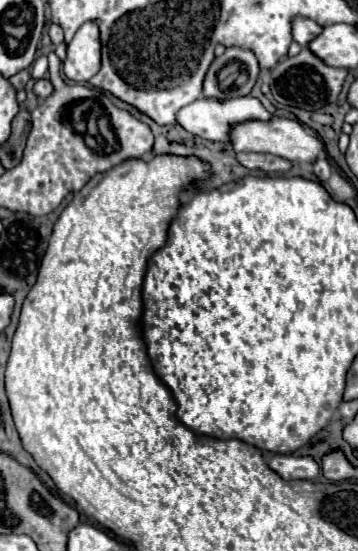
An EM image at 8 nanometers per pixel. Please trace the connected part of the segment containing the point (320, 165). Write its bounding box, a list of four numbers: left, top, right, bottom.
[312,156,332,182]

